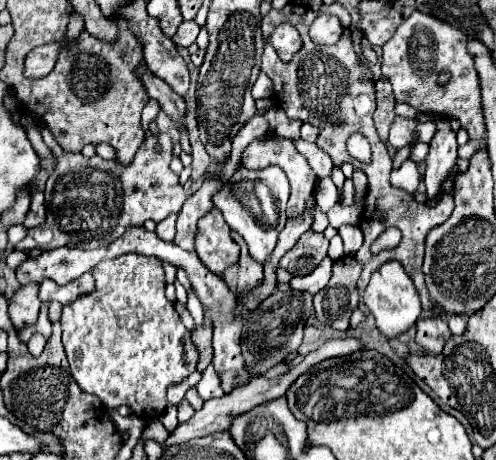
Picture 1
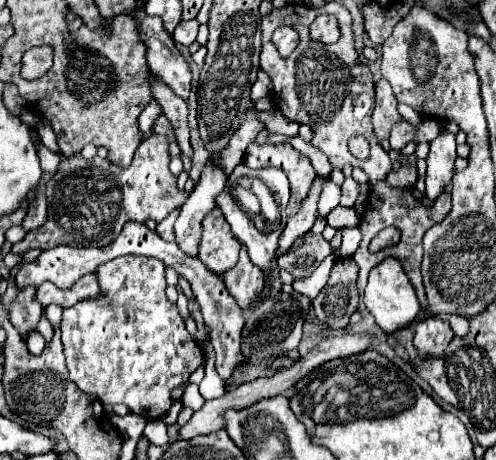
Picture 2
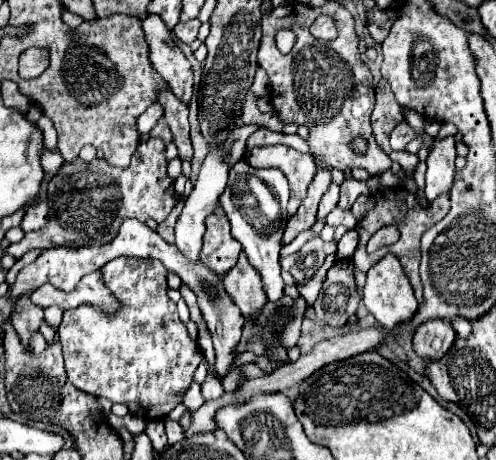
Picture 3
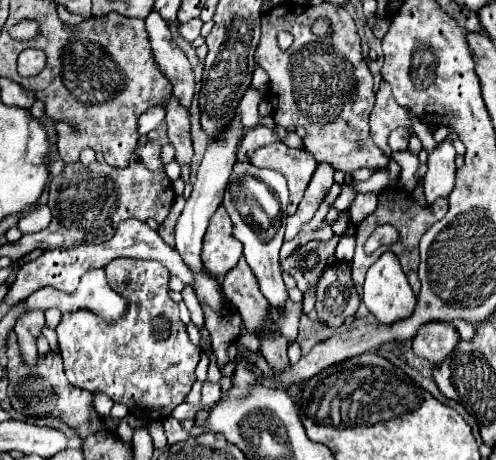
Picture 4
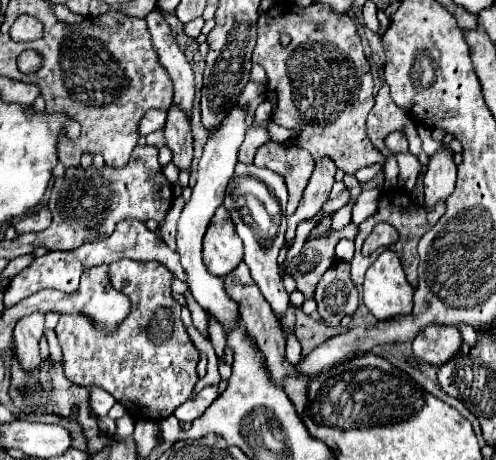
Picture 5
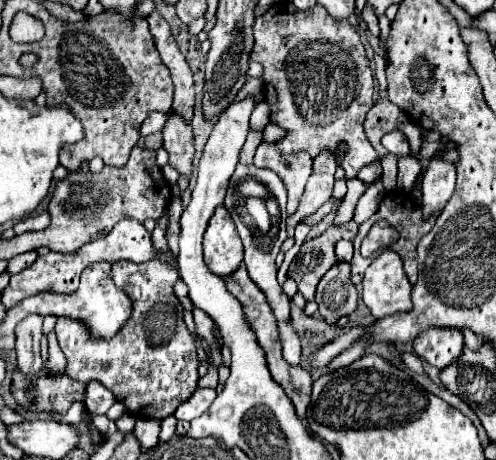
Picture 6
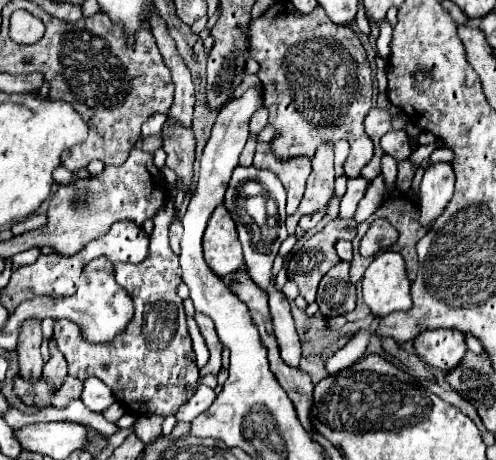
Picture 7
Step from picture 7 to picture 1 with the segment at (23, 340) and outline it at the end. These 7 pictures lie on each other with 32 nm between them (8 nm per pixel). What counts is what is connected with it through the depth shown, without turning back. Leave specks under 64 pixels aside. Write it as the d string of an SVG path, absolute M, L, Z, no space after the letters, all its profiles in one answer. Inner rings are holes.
M26 284L24 288L18 288L8 312L10 312L10 320L14 324L16 330L24 330L28 326L34 326L40 314L40 300L36 296L38 292L38 284Z

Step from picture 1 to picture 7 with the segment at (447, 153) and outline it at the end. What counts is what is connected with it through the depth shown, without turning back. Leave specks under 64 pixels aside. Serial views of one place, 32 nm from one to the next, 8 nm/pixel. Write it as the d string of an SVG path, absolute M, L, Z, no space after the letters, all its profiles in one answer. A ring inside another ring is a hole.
M446 162L430 164L420 186L420 224L430 228L452 200L454 172Z

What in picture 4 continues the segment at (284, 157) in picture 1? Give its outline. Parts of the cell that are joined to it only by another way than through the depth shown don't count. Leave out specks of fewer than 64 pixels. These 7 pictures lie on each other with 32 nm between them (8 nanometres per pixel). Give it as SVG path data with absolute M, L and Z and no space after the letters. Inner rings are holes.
M274 142L274 144L258 148L250 162L258 168L278 170L280 174L286 176L288 188L290 188L290 204L288 204L286 214L288 216L294 214L298 208L298 202L302 200L304 190L316 170L316 160L312 158L312 154L306 150L288 148L282 142Z

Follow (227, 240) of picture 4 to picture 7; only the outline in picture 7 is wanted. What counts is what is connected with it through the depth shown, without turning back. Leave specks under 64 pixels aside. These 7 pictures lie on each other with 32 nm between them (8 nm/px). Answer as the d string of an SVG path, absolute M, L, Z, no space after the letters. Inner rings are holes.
M220 204L208 220L208 228L204 232L204 260L220 278L234 274L244 264L236 224L224 204Z

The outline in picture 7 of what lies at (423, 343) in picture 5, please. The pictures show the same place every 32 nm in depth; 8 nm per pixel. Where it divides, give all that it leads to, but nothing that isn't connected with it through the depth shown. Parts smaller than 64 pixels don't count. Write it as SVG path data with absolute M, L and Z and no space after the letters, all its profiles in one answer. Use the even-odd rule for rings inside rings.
M438 328L420 332L420 336L414 338L414 350L428 366L450 372L462 364L468 348L462 332L456 332L454 328Z

